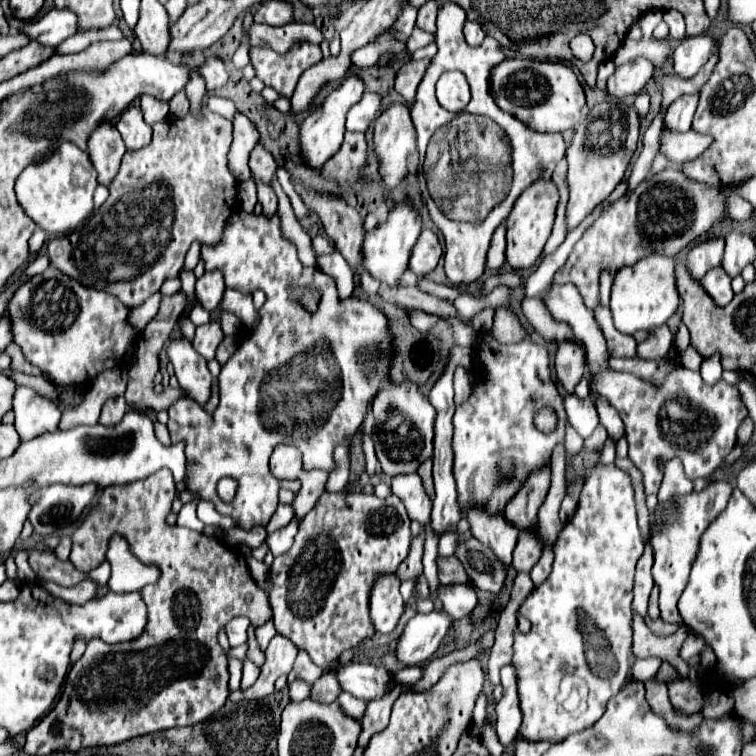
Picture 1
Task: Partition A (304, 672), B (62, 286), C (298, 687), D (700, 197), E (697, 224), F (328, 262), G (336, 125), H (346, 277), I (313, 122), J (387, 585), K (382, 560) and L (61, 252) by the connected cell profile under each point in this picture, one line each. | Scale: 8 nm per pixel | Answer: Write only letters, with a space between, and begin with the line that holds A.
A
B
C
D E
F H
G I
J
K
L

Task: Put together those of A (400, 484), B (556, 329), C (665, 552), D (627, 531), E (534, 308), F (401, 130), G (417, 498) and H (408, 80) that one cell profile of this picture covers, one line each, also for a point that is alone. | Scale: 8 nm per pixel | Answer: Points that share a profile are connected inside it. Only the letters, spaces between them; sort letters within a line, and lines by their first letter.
A G
B E
C
D
F
H

